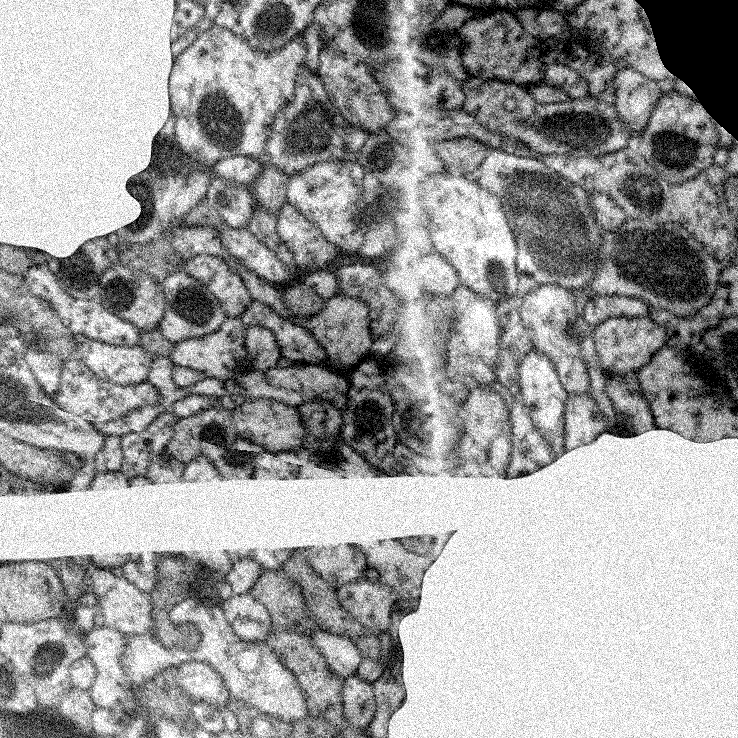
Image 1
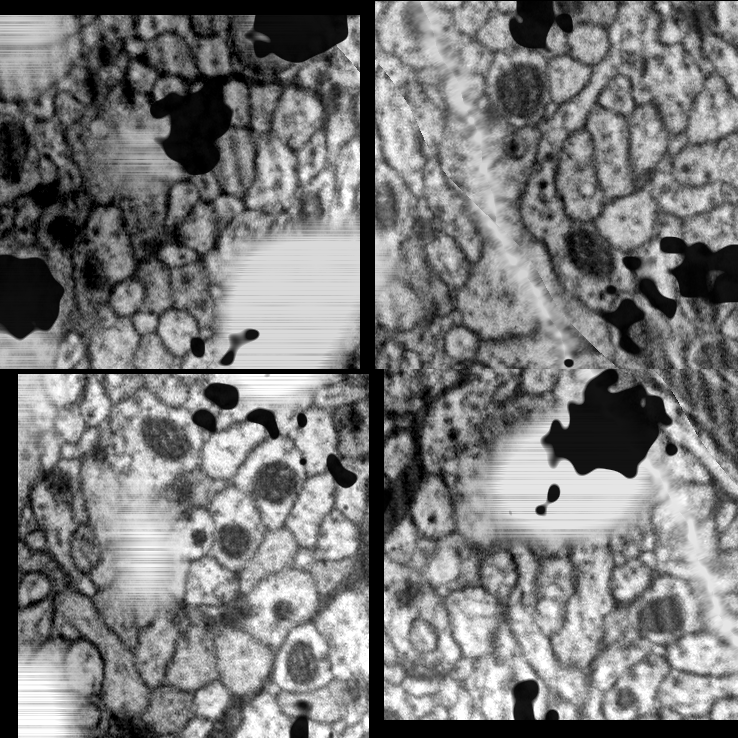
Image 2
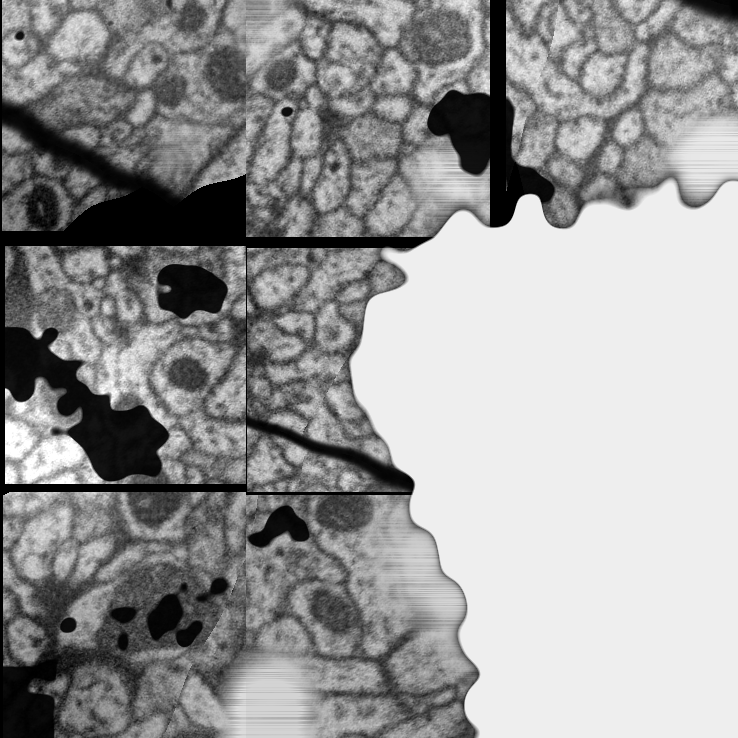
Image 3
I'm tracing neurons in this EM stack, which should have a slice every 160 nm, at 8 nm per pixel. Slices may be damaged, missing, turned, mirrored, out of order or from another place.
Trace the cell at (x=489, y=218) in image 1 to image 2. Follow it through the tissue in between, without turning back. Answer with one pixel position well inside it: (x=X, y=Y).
(x=507, y=290)

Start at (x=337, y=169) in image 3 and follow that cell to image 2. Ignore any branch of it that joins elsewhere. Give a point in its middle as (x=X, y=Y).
(x=183, y=195)

